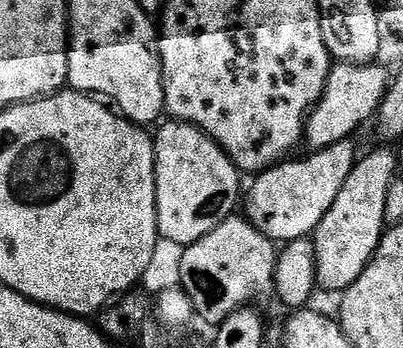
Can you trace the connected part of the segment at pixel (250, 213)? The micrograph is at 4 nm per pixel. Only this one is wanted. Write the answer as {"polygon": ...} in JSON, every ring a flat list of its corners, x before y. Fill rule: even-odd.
{"polygon":[[342,139,337,145,326,147,323,151,311,151,308,159,292,158,290,161,276,163,274,167,258,172,254,176,255,184,245,191,247,220,258,231,265,233,265,237,275,240,279,245,291,243,295,239,308,238,317,229,321,217,325,217,325,213,333,209,333,201,337,201,337,193,341,193,341,185,345,185,345,177,349,177,349,173,355,168,357,152,353,144,351,139]]}

